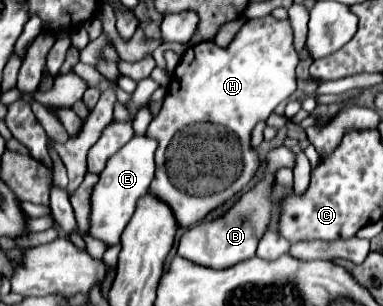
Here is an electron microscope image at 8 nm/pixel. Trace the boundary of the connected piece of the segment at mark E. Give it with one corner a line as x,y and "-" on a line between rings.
145,135
143,137
133,137
119,151
119,155
113,155
109,159
107,167
99,175
99,181
97,181
97,185
93,187
93,193
91,193
91,215
89,215
87,235
103,241
107,247
113,247
113,245
119,243
119,237
121,237
125,225
129,223
129,219
133,217
133,213
137,209
137,201
147,195
149,185
153,181
155,149
157,149
157,141
153,141

